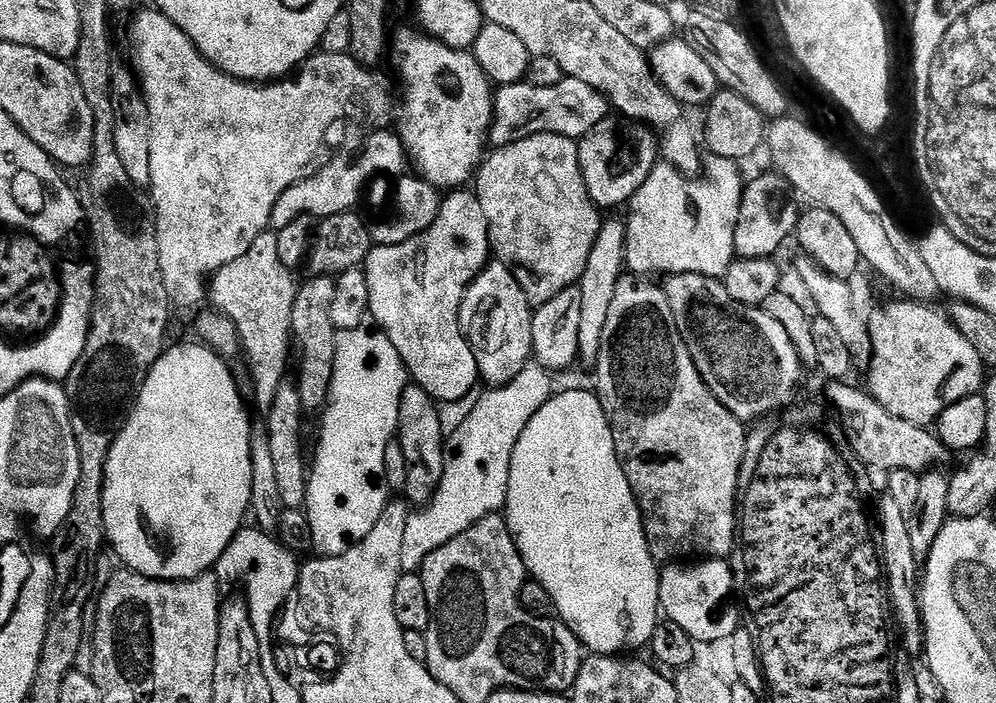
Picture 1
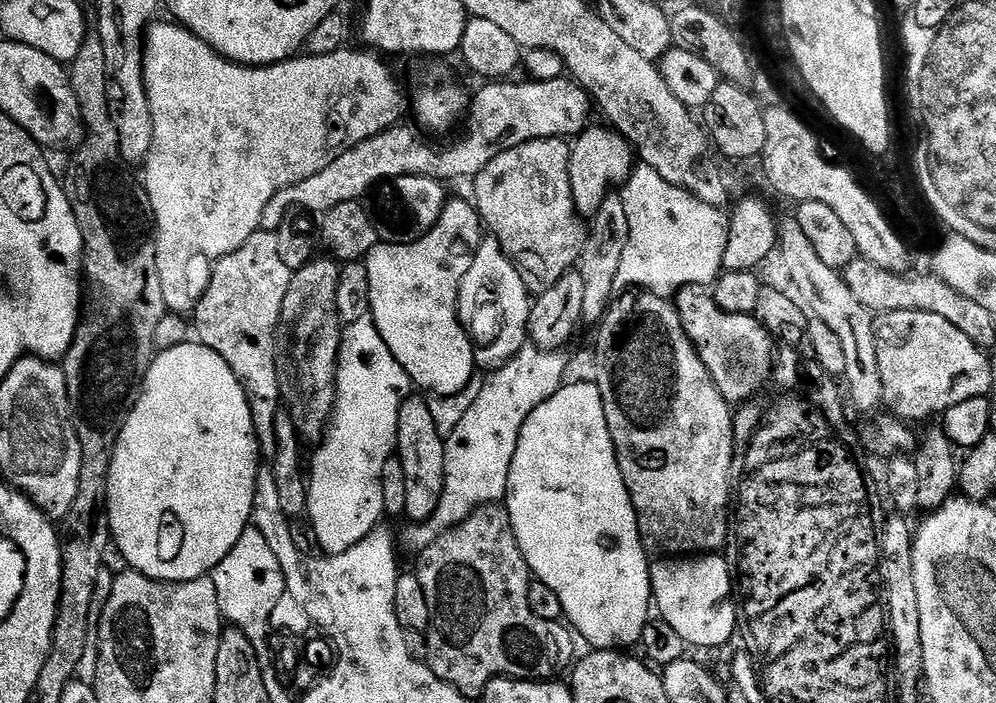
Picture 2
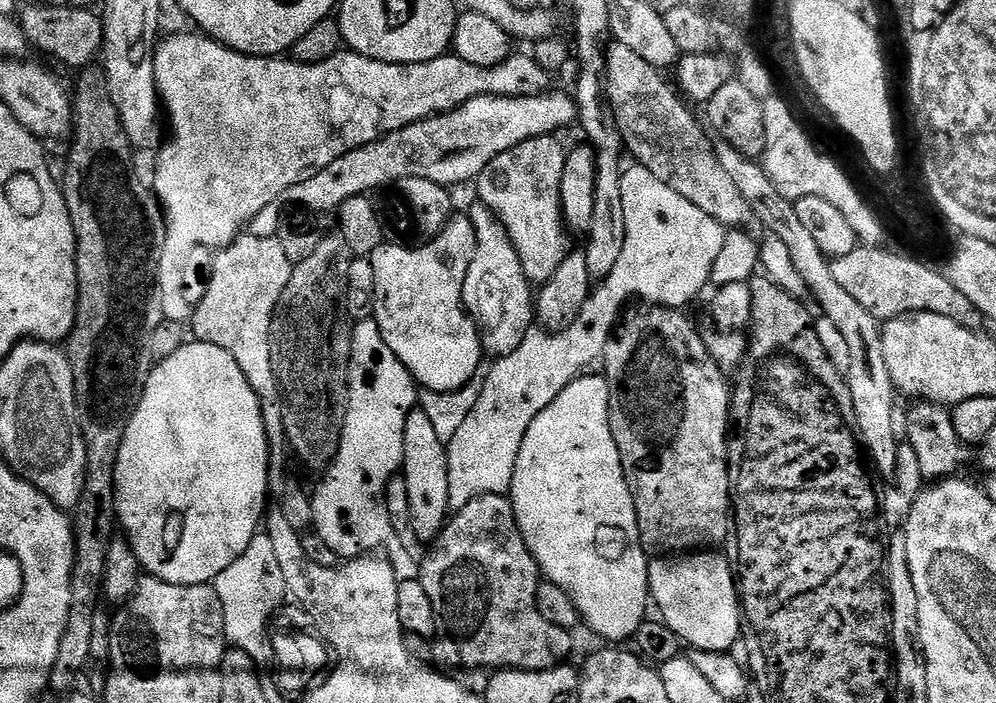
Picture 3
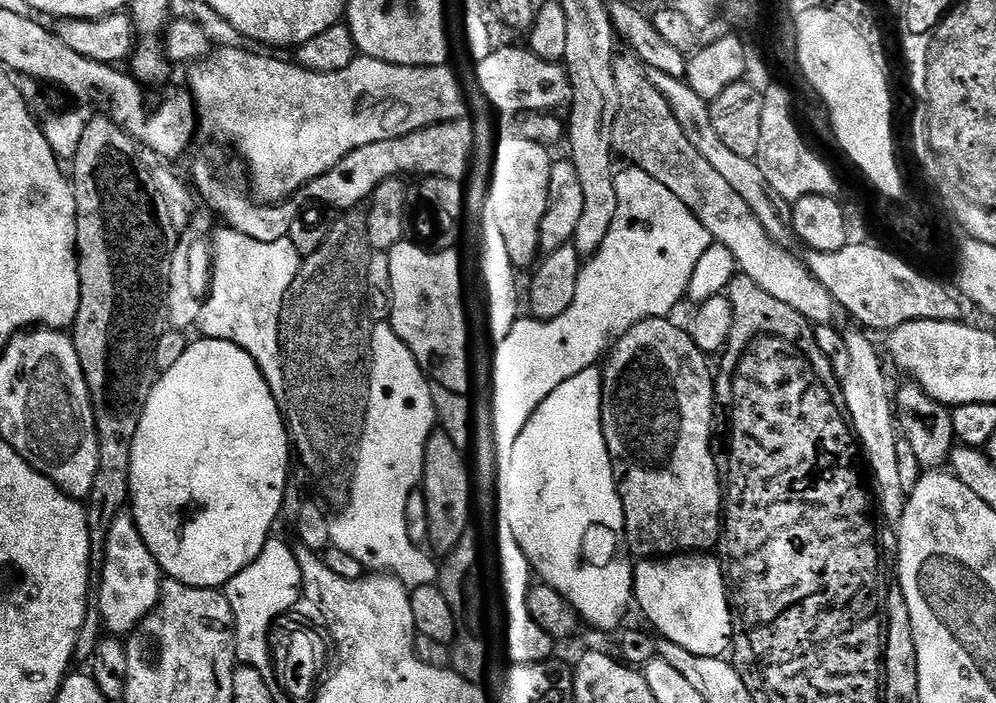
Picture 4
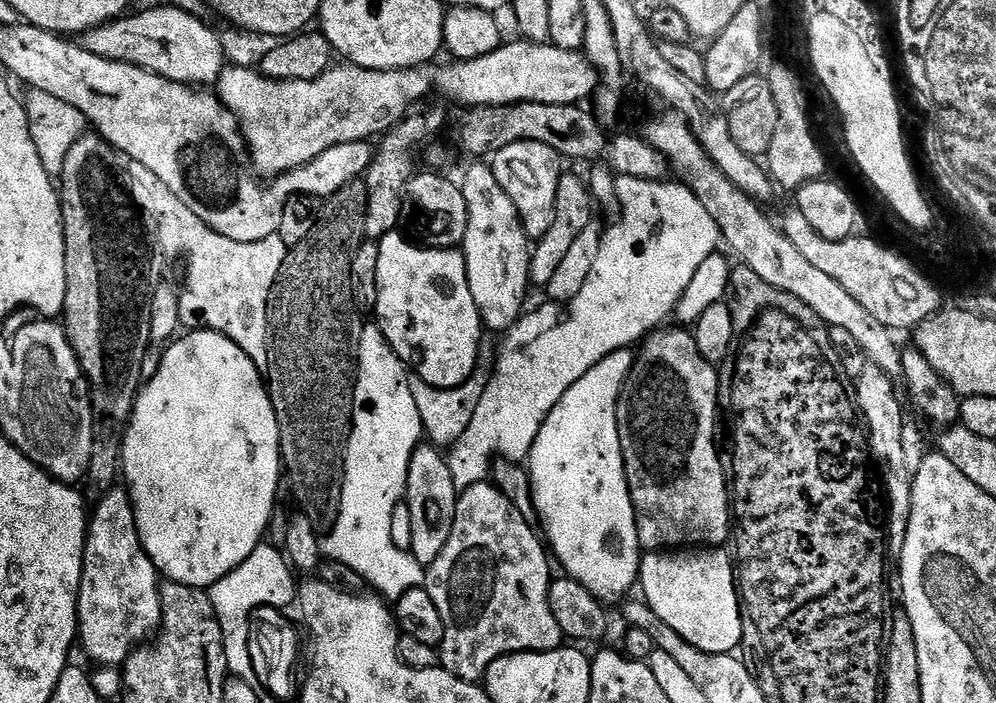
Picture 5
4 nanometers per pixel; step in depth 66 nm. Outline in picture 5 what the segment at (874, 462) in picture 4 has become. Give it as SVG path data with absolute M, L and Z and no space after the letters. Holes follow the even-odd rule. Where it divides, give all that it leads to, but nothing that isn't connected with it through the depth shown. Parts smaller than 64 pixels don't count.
M872 364L868 372L864 372L854 380L854 403L866 425L866 435L873 457L885 468L882 472L882 484L886 489L886 548L893 557L899 558L906 542L906 530L910 526L910 506L912 505L913 472L905 465L902 451L902 434L906 413L896 397L896 388L892 380L879 368Z

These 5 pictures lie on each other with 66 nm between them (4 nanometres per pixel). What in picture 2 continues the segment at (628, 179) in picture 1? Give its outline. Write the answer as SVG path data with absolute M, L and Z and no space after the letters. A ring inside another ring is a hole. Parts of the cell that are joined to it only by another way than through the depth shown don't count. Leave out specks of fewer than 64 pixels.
M589 126L571 141L570 147L572 154L570 156L570 186L574 194L574 202L576 203L576 210L581 216L585 218L592 218L599 210L600 204L613 191L612 188L623 185L628 177L634 171L634 163L632 164L632 156L634 160L634 149L632 145L619 132L613 130L611 127L603 126L604 128L595 128Z

